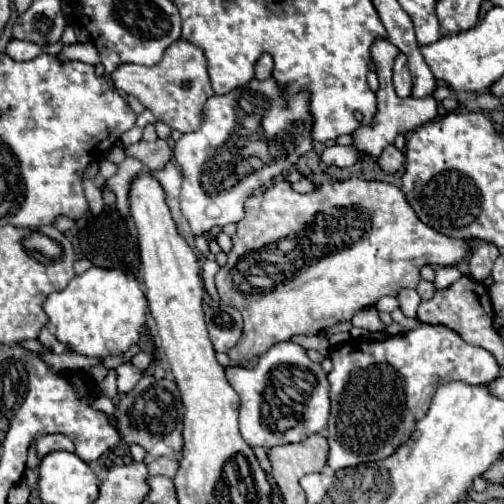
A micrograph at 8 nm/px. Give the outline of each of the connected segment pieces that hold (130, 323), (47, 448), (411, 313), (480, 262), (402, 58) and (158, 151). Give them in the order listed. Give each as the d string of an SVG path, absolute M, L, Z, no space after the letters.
M91 266L87 272L75 276L65 290L49 294L43 310L59 342L77 354L99 358L129 350L129 346L139 342L139 334L147 322L145 292L135 274L121 268L107 270Z
M47 434L47 436L43 436L43 438L37 440L35 448L37 448L37 456L39 456L39 458L43 458L43 456L47 456L49 452L55 452L55 450L75 452L75 450L73 450L73 442L71 442L67 436L63 436L63 434Z
M405 288L405 290L401 290L401 292L399 292L399 296L397 296L397 298L399 298L399 304L401 304L403 314L405 314L405 316L409 316L409 318L415 318L415 316L417 316L419 302L421 302L419 294L417 294L415 290Z
M485 242L477 244L469 254L469 268L471 268L469 276L477 282L483 282L489 276L497 256L499 256L499 250L495 244L485 244Z
M399 52L397 58L395 58L393 84L395 84L397 96L401 96L401 98L411 96L411 74L409 74L409 68L407 68L407 56L403 52Z
M139 140L137 144L127 148L127 156L133 156L137 160L143 162L143 166L147 170L163 170L165 164L171 160L171 148L165 140L155 140L155 142L147 142L147 140Z

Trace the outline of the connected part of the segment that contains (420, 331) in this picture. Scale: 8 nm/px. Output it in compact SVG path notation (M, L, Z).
M423 324L421 328L409 330L405 334L381 340L381 342L369 342L369 340L353 340L347 344L341 344L333 348L331 352L333 370L329 374L331 382L331 416L329 416L329 460L327 466L333 470L359 466L365 462L375 462L391 456L399 446L403 446L411 432L415 430L415 424L425 416L431 398L443 382L449 380L463 380L467 384L489 384L499 376L499 364L495 356L491 356L487 350L467 344L455 330L447 326L431 326Z

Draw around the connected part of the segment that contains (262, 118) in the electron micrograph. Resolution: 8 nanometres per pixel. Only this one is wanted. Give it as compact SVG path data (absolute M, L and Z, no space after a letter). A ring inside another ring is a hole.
M269 76L267 80L253 78L243 88L235 88L223 96L211 96L203 108L201 128L189 134L183 134L175 144L175 160L183 174L180 190L180 208L187 218L193 236L211 232L213 228L223 228L227 224L237 224L243 216L245 200L259 190L263 184L269 184L275 176L285 174L299 158L313 150L311 140L311 112L309 112L309 92L289 94L281 84Z

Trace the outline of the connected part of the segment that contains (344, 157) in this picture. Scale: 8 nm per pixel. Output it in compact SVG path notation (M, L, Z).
M335 144L335 146L325 148L321 158L323 158L323 162L327 166L349 168L349 166L357 164L361 160L361 156L363 156L363 152L359 152L355 146L339 146L339 144Z

